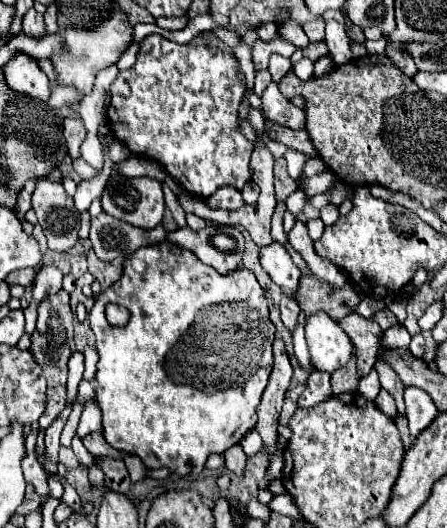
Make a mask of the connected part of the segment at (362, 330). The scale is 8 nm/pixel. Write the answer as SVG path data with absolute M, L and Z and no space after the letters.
M356 313L344 317L344 321L338 323L354 343L356 347L356 357L358 357L358 375L366 377L376 363L376 353L378 353L378 335L382 333L379 325L372 319L364 319Z

